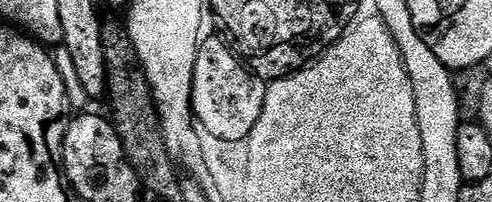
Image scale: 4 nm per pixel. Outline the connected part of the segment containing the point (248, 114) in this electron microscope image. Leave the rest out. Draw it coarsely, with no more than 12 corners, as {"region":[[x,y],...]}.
{"region":[[220,44],[195,51],[192,120],[248,136],[264,120],[256,80]]}

